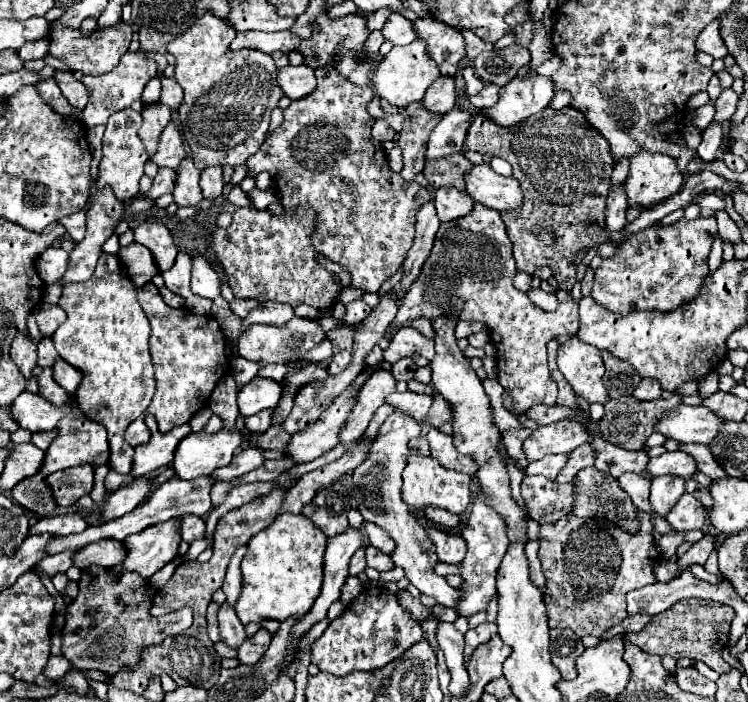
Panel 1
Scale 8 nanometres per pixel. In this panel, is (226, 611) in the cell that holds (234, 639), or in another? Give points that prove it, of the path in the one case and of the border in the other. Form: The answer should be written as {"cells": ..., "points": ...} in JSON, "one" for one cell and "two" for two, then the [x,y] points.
{"cells":"one","points":[[231,636]]}

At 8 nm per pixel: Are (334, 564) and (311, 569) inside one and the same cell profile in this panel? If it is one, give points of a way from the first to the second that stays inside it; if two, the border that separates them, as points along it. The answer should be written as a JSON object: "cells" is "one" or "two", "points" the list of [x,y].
{"cells":"two","points":[[299,618],[308,615],[314,601],[317,600],[321,593],[326,545],[330,539]]}

